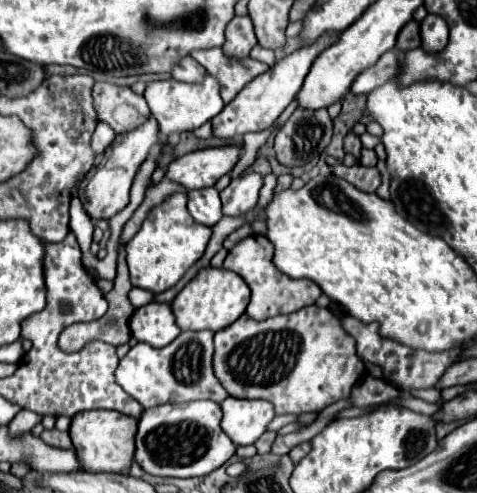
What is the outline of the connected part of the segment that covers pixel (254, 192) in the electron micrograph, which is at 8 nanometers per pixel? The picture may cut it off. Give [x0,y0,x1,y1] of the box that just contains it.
[220,173,264,215]

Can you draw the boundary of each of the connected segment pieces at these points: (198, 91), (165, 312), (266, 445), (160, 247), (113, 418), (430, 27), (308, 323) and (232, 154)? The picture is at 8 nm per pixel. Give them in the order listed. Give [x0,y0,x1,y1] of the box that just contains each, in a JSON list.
[[144,75,224,133],[130,303,180,347],[254,431,276,455],[126,193,212,293],[70,411,138,473],[420,13,448,53],[214,305,366,415],[166,147,240,191]]

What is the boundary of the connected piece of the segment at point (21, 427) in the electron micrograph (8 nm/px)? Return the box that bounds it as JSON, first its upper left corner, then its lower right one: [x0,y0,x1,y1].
[8,409,42,437]

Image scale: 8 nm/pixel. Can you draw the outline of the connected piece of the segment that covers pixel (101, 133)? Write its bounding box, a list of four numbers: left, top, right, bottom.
[92,123,116,155]

